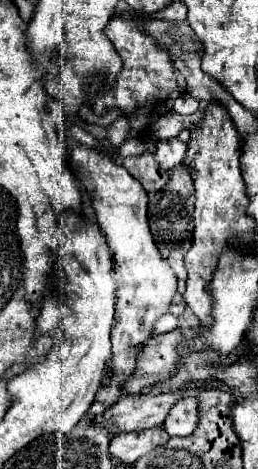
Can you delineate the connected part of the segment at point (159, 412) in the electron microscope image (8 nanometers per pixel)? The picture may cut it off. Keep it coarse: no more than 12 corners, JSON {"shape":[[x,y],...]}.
{"shape":[[176,393],[122,395],[94,423],[110,435],[160,427]]}

